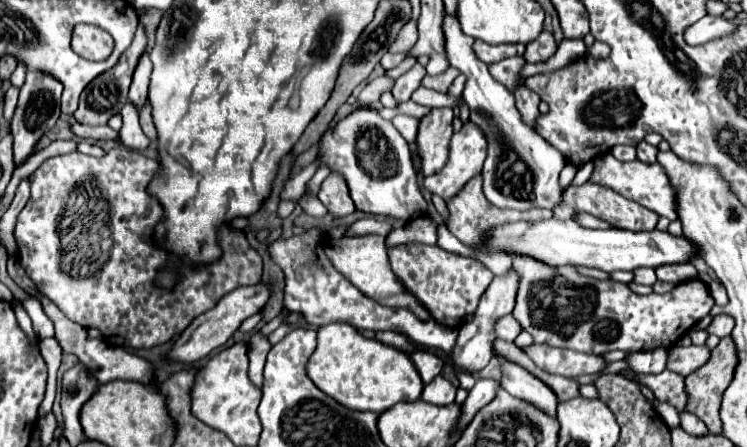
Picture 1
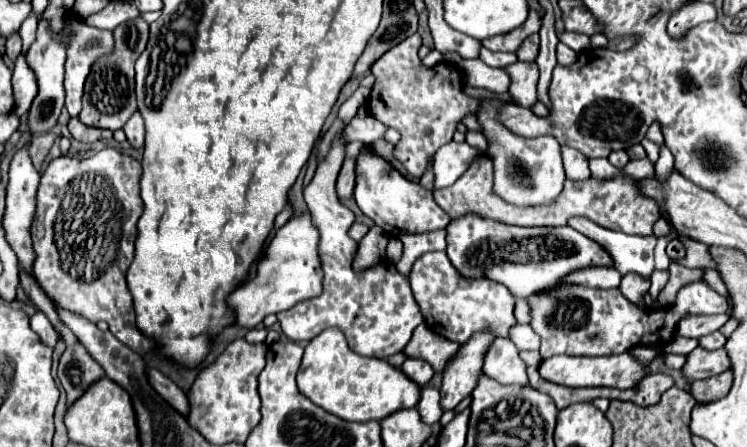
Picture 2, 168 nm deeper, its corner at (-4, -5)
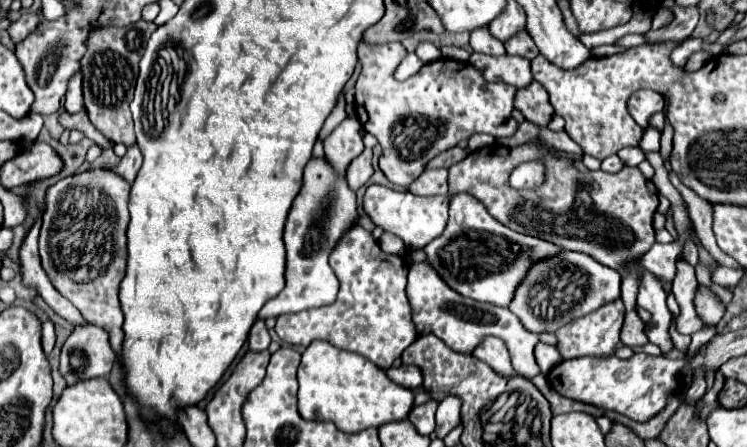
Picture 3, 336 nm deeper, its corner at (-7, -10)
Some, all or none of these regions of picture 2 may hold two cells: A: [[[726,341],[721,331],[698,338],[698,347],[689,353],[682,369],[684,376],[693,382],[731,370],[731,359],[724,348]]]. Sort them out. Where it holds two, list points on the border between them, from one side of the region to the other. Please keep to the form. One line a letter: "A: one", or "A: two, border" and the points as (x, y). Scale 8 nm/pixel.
A: two, border (698, 347), (701, 346), (707, 350), (723, 348)

